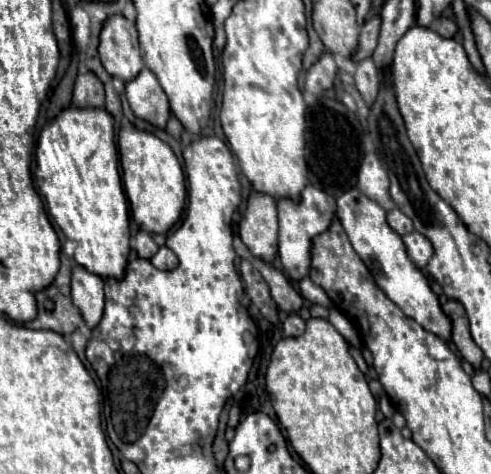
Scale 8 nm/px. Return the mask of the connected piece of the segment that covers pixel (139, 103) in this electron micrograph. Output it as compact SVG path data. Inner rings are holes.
M143 67L135 79L127 81L125 83L125 97L131 105L131 111L137 117L141 117L161 129L165 127L169 113L171 113L169 101L167 101L165 91L157 83L157 77L153 75L153 71Z

